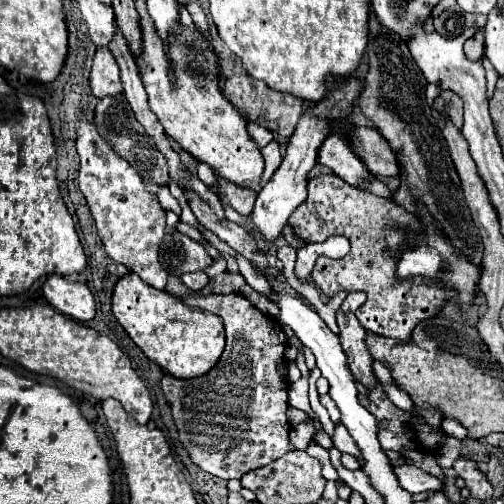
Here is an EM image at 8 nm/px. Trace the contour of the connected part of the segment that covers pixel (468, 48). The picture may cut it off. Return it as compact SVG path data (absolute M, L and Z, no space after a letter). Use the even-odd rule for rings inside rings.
M478 30L472 38L466 40L464 44L464 54L470 58L470 60L480 60L482 54L484 54L484 34Z

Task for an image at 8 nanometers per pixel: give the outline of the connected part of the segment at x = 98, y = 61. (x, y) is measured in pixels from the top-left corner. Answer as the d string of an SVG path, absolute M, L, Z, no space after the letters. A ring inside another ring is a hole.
M98 48L94 54L94 64L90 72L90 88L96 98L114 96L122 92L120 70L108 48Z

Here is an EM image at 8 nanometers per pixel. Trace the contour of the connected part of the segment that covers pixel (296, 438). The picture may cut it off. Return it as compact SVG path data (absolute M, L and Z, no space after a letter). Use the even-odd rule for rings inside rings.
M306 418L304 422L300 422L298 426L292 428L290 432L290 442L298 448L298 450L304 450L308 446L308 442L312 440L312 434L314 434L314 418Z

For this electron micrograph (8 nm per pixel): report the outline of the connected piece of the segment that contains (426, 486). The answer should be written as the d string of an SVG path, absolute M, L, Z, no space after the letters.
M404 464L404 466L396 466L394 470L396 470L396 476L398 476L398 482L410 494L418 494L418 492L426 492L426 490L434 490L434 492L436 490L444 490L444 486L438 486L438 484L444 484L442 480L422 472L416 466Z

